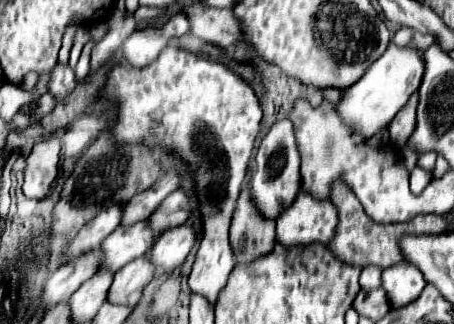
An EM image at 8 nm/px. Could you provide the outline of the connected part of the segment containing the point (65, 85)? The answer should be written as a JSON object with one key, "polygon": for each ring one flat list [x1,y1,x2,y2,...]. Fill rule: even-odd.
{"polygon":[[58,63,52,71,52,81,50,81,50,93,56,99,56,103,64,101,72,89,76,87,76,79,74,79,74,71,68,65]]}

